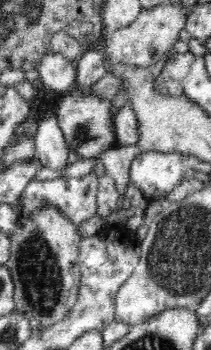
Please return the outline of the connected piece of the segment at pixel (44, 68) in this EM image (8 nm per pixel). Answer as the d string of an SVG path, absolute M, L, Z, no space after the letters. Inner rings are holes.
M50 49L44 61L40 61L38 71L43 85L54 91L65 93L77 84L75 64L66 61L59 53L58 55L52 53Z

